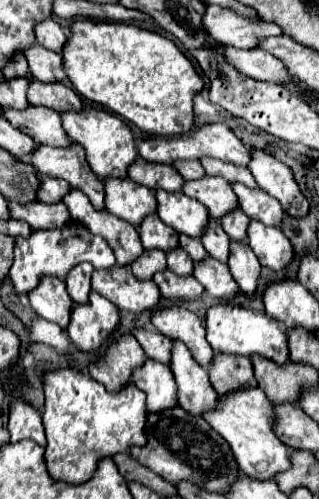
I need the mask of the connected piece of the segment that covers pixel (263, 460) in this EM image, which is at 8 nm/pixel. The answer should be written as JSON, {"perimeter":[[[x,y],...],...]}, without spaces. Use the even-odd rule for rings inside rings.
{"perimeter":[[[244,388],[242,392],[232,392],[230,396],[220,396],[218,408],[202,416],[228,444],[234,452],[238,468],[258,480],[272,480],[278,472],[290,468],[288,446],[278,440],[272,430],[272,402],[260,388]]]}

